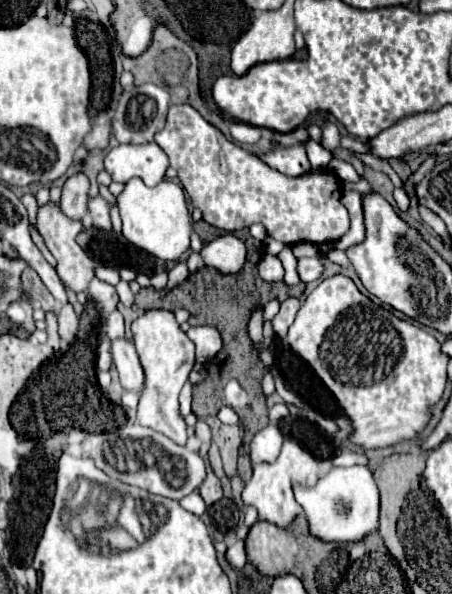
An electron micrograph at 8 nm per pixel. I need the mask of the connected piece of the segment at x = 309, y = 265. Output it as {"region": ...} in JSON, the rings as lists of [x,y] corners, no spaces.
{"region":[[[310,257],[298,259],[298,267],[296,269],[298,269],[298,275],[300,275],[300,279],[304,283],[316,281],[322,275],[322,271],[324,271],[324,267],[322,267],[322,263],[320,263],[318,257],[314,257],[314,259],[310,259]]]}

